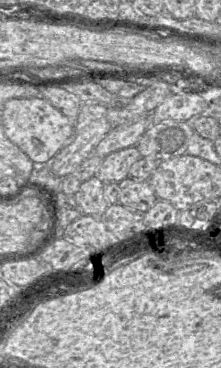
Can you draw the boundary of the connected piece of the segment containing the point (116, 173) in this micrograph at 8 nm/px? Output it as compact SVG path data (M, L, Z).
M135 146L115 151L102 159L95 177L103 184L119 183L129 176L131 166L141 157Z

